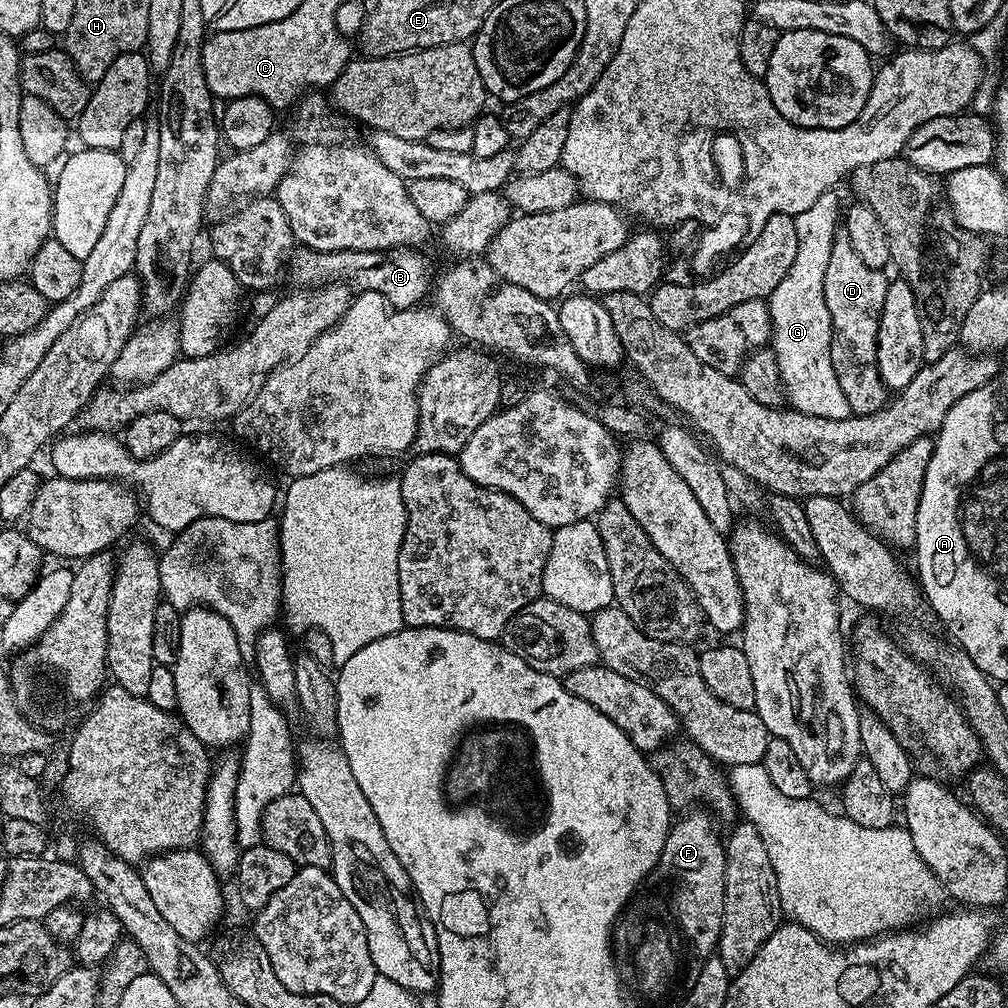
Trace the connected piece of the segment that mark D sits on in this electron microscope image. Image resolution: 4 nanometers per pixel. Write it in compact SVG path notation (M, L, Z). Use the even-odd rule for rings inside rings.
M837 235L834 250L830 250L830 266L826 266L824 297L826 310L830 310L832 327L830 362L834 366L834 374L838 374L838 386L842 386L842 394L846 394L846 402L850 402L853 414L877 412L890 396L876 365L878 322L890 283L889 277L884 275L881 269L866 266L866 262L858 258L847 235Z

